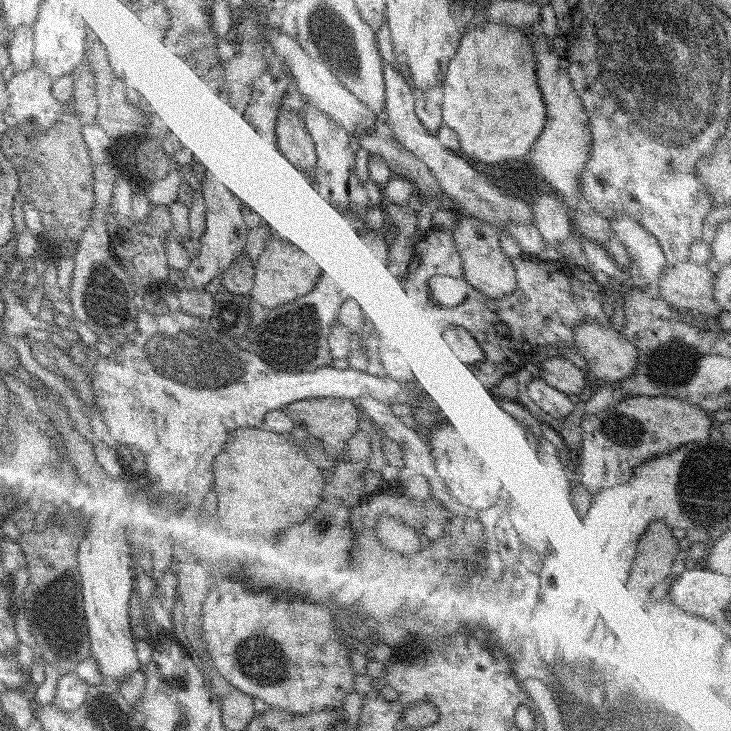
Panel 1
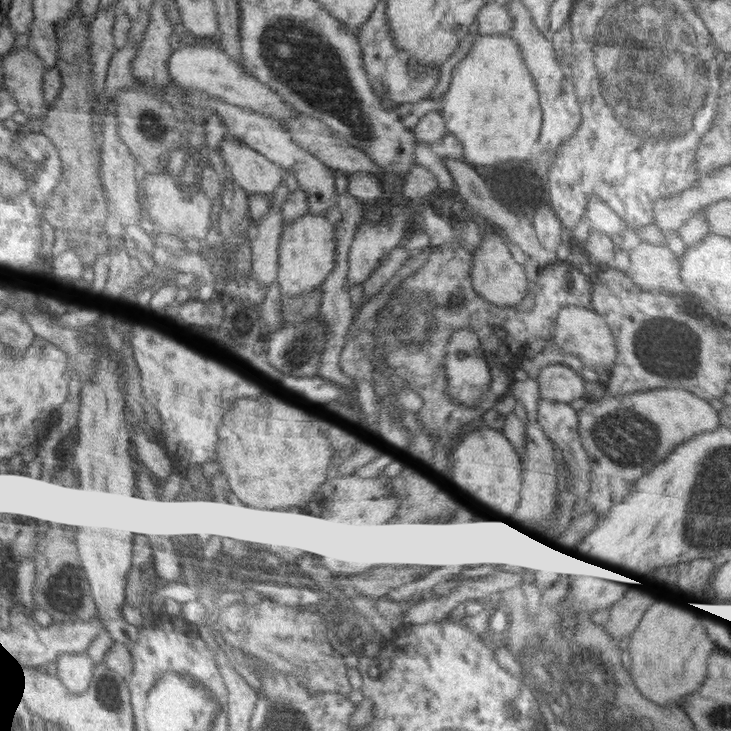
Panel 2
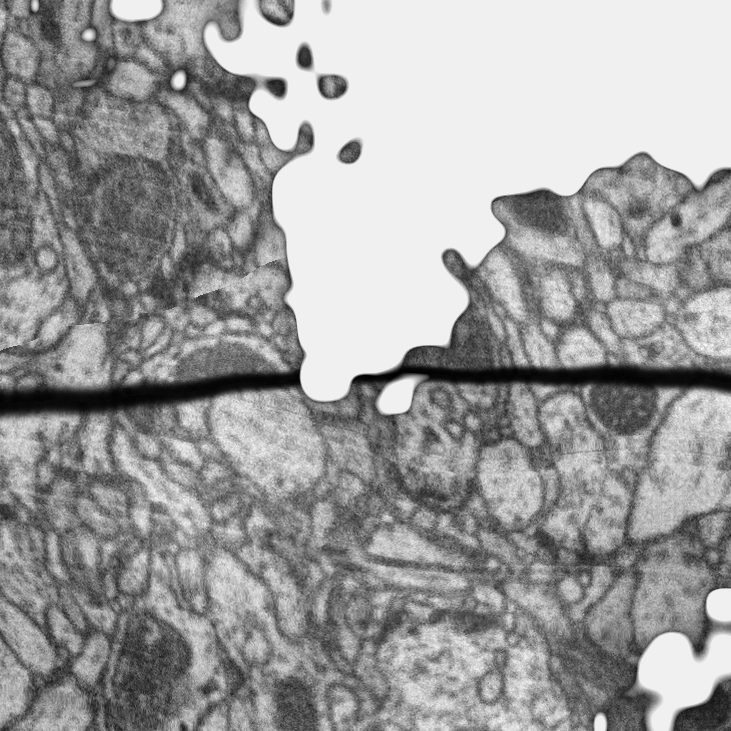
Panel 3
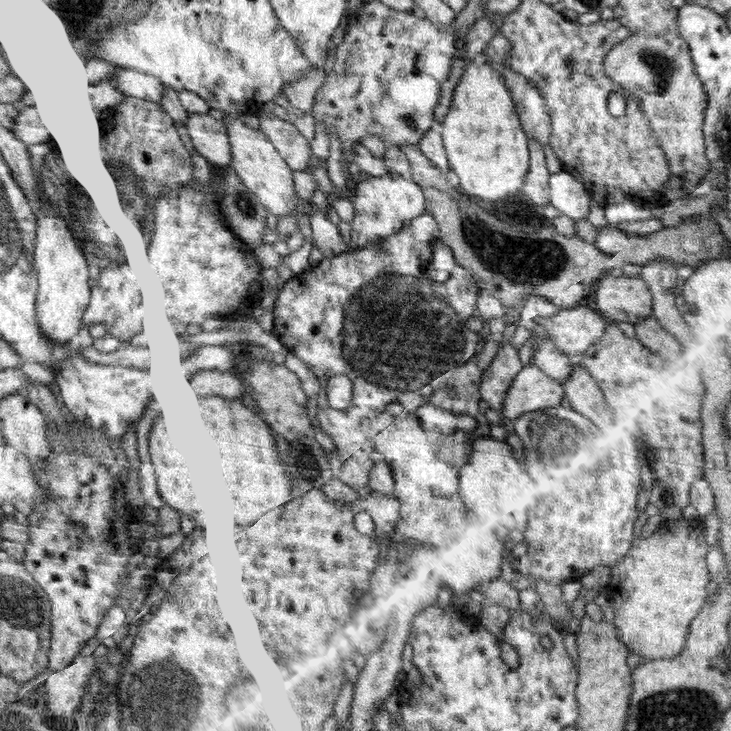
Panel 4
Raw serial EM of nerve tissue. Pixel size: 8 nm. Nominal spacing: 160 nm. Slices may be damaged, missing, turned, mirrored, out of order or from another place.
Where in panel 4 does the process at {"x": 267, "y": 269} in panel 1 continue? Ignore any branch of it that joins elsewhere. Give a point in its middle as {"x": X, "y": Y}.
{"x": 256, "y": 160}

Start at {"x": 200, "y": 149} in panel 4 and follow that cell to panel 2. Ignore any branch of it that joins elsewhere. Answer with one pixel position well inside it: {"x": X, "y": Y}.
{"x": 250, "y": 171}

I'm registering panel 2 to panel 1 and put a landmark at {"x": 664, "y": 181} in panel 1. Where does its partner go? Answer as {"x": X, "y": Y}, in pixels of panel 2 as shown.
{"x": 644, "y": 175}

